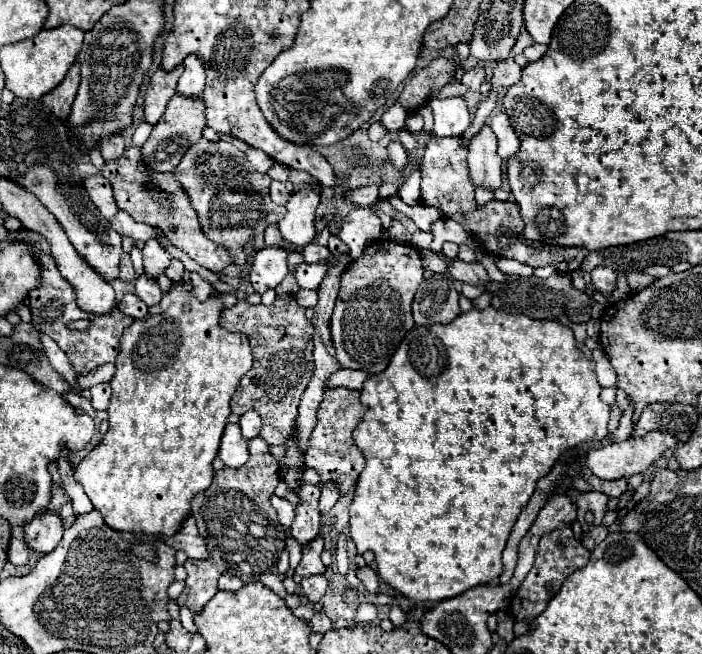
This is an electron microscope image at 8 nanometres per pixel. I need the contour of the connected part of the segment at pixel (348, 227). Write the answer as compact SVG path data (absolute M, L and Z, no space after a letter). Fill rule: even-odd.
M358 206L344 218L342 230L338 236L348 246L350 256L356 260L362 256L364 246L380 238L380 232L382 232L380 218L370 208Z

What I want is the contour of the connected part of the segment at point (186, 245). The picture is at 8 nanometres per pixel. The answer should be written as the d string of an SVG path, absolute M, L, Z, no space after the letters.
M130 146L128 150L124 150L120 160L106 162L102 176L106 180L110 180L110 184L114 188L114 198L116 198L116 204L120 210L128 212L136 222L144 222L148 226L160 228L176 248L186 252L200 266L204 266L212 272L220 272L228 264L232 264L232 254L228 252L228 248L224 248L222 244L216 244L216 242L208 240L208 236L204 236L196 210L192 208L184 188L180 188L180 184L176 184L174 174L172 172L152 172L152 168L148 168L144 164L140 148Z

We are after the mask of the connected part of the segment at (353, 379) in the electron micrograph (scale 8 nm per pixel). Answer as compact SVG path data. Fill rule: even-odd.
M340 368L336 370L330 378L328 378L328 388L334 388L334 386L342 386L342 388L348 388L348 390L360 390L362 388L362 382L368 378L368 374L360 372L360 370L346 370L346 368Z

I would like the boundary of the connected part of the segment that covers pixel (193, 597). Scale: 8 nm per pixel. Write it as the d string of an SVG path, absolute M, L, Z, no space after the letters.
M260 436L252 438L248 448L250 460L242 468L236 468L234 472L216 472L210 488L196 494L192 500L192 516L198 520L198 532L206 540L208 560L188 560L184 564L188 578L178 604L194 610L194 614L200 614L204 604L218 592L216 582L226 572L240 576L242 582L260 580L280 598L288 596L276 568L278 558L284 552L286 528L280 526L276 510L270 504L270 496L280 482L278 462Z

